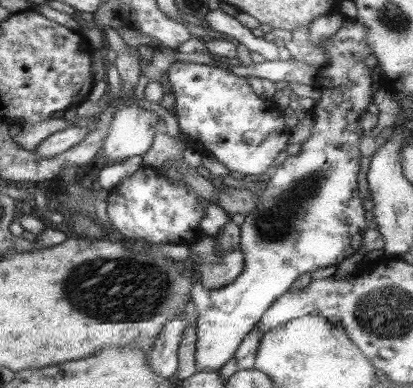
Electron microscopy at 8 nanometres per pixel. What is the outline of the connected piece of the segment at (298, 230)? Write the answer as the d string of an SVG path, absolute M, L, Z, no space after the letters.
M342 17L341 26L327 40L317 43L325 50L327 61L316 71L312 87L319 92L319 102L315 102L309 113L313 126L309 137L300 145L299 153L287 156L284 161L266 175L263 191L259 191L259 202L255 209L244 216L239 226L238 249L243 256L243 269L229 285L219 290L203 290L199 279L191 276L190 299L195 306L194 318L197 341L195 342L196 372L219 371L234 357L237 345L256 327L263 313L278 297L289 290L289 285L301 273L315 271L319 267L337 266L345 257L353 255L361 245L361 239L368 223L362 199L357 191L359 171L359 140L365 133L359 127L359 117L372 104L371 68L363 65L363 58L371 57L365 43L365 27L354 18Z

